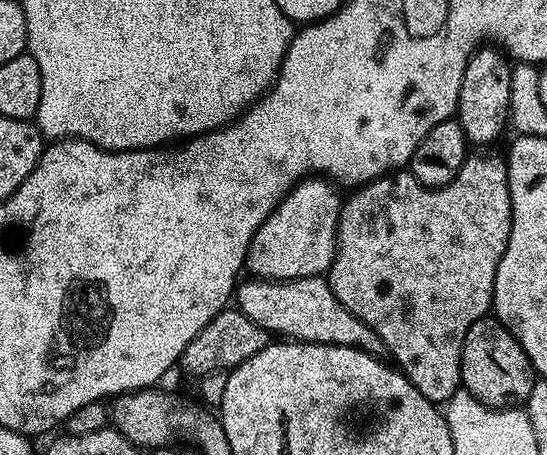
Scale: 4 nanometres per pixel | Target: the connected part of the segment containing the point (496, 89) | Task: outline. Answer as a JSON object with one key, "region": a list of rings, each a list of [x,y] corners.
{"region":[[[480,46],[468,59],[462,90],[458,94],[455,115],[460,121],[469,145],[492,144],[510,124],[510,78],[513,61],[499,47]]]}

